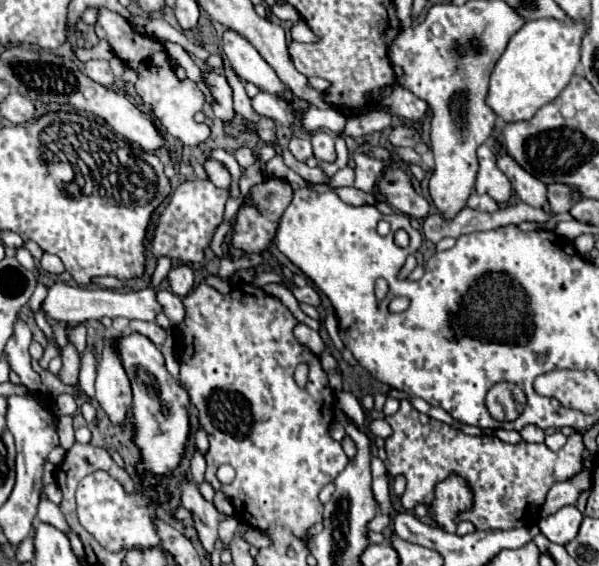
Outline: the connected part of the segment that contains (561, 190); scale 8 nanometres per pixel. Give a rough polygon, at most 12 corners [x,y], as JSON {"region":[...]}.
{"region":[[548,184],[554,214],[570,212],[582,196],[568,184]]}

